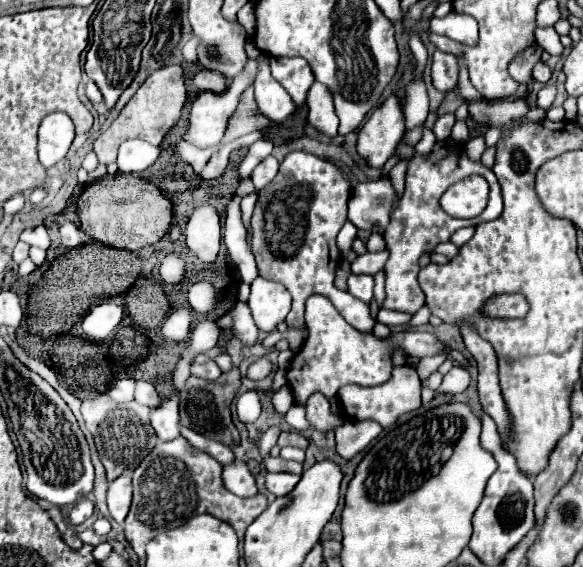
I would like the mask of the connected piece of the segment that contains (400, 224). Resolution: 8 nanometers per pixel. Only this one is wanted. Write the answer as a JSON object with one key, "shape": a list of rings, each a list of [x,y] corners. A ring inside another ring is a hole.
{"shape":[[[452,144],[448,154],[438,160],[432,162],[428,154],[420,154],[414,156],[412,162],[408,164],[408,172],[406,172],[406,192],[404,196],[398,200],[392,216],[390,216],[390,224],[384,232],[384,240],[386,240],[386,248],[390,252],[390,258],[384,266],[386,270],[386,298],[384,298],[384,308],[388,310],[398,310],[398,312],[406,312],[410,316],[414,316],[422,306],[424,306],[424,292],[418,286],[418,258],[424,252],[432,252],[436,244],[440,242],[448,242],[450,236],[464,226],[476,226],[480,222],[488,222],[488,220],[496,220],[502,214],[502,192],[500,192],[500,184],[494,176],[494,172],[490,168],[486,168],[480,160],[470,160],[466,154],[466,146],[464,144]],[[470,174],[482,174],[488,184],[490,184],[490,202],[486,206],[486,210],[472,218],[472,220],[456,220],[452,216],[448,216],[440,204],[438,198],[444,194],[444,190],[470,176]]]}

